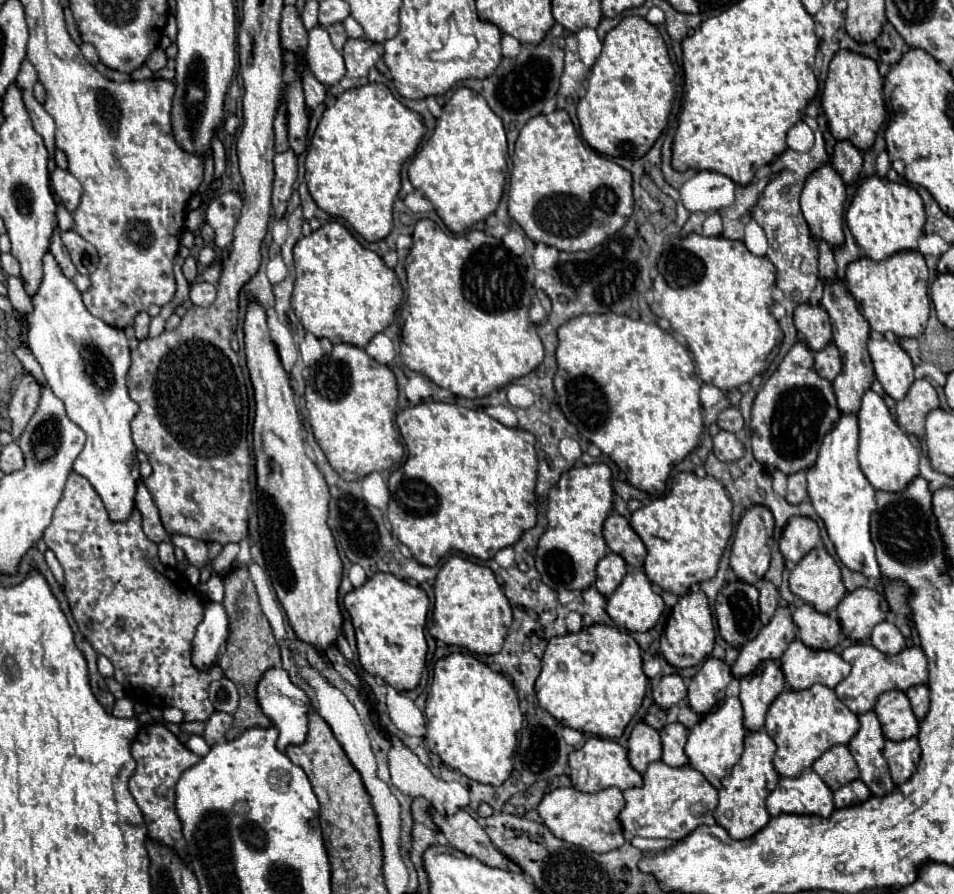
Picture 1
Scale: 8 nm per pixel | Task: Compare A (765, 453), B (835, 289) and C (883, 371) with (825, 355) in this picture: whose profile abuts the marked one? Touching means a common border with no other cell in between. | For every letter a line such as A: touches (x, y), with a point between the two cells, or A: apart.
A: touches (817, 370)
B: touches (840, 358)
C: apart

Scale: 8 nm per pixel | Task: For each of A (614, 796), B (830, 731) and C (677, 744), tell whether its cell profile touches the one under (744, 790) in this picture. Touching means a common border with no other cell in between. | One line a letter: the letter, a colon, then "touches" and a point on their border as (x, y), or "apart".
A: apart
B: touches (775, 751)
C: apart

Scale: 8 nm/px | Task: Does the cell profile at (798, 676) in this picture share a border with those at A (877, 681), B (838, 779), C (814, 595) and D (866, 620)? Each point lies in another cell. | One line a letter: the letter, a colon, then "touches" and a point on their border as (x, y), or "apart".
A: touches (849, 672)
B: apart
C: apart
D: apart

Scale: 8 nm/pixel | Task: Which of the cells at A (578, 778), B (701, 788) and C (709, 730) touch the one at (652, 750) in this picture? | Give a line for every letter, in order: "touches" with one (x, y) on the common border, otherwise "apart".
A: touches (629, 761)
B: touches (651, 763)
C: apart

